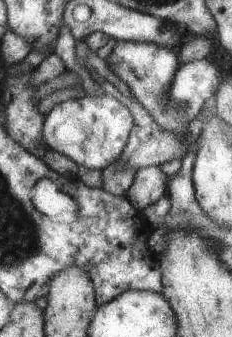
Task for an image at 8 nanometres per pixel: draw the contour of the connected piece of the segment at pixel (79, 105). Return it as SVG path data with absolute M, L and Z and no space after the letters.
M110 95L68 99L55 104L48 115L44 115L42 137L48 147L68 157L73 163L103 171L124 151L134 128L132 111L122 101Z

